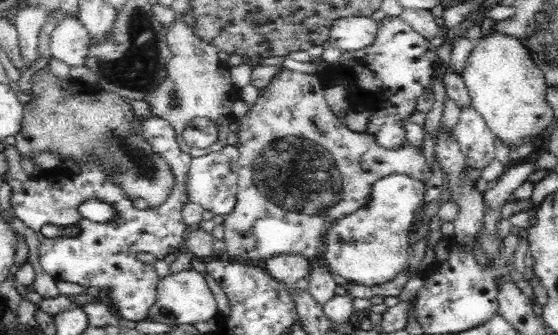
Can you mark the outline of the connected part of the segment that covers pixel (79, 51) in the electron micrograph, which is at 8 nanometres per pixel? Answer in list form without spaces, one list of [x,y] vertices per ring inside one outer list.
[[[66,16],[55,26],[50,35],[53,58],[65,61],[70,67],[85,66],[91,37],[81,20]]]

